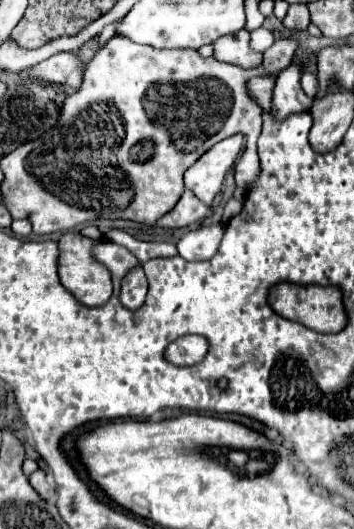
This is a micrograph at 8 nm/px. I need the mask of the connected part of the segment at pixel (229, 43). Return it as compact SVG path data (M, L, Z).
M239 31L227 37L221 37L213 43L215 57L225 63L233 63L239 67L259 67L263 53L253 51L249 47L249 31Z

